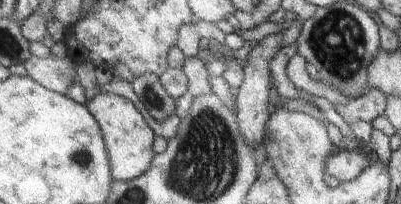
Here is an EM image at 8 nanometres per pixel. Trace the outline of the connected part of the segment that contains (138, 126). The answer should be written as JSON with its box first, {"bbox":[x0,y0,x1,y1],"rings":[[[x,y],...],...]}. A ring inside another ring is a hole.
{"bbox":[86,93,156,181],"rings":[[[110,93],[96,95],[86,102],[86,106],[103,131],[114,181],[130,181],[143,176],[144,172],[150,169],[155,158],[156,134],[144,120],[144,116],[138,112],[138,108],[130,100]]]}

